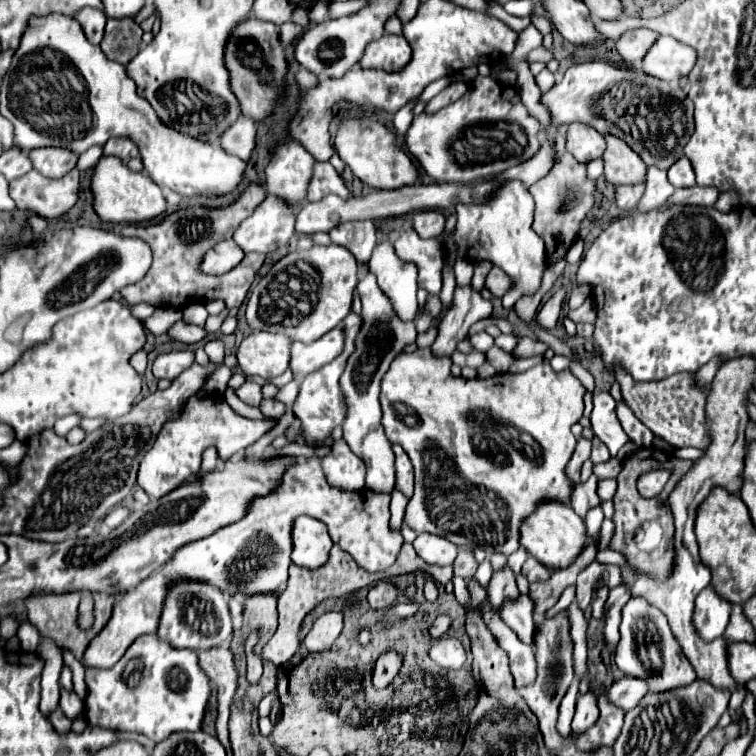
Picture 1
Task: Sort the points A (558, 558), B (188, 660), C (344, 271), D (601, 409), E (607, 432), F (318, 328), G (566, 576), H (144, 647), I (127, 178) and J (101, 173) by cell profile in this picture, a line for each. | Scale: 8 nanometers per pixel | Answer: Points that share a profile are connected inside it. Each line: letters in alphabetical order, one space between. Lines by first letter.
A
B H
C F
D E
G
I J

